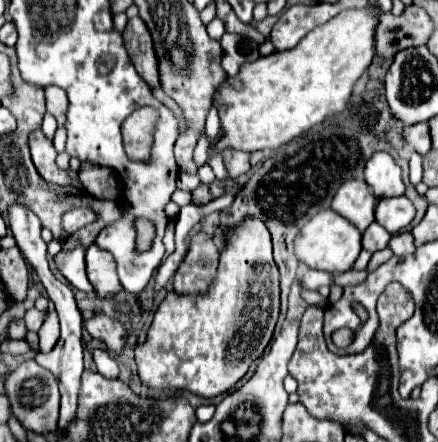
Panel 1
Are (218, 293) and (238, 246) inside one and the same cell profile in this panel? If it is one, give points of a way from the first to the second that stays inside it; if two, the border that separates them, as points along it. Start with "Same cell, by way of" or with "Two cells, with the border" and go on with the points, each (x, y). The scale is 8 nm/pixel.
Same cell, by way of (235, 271)

